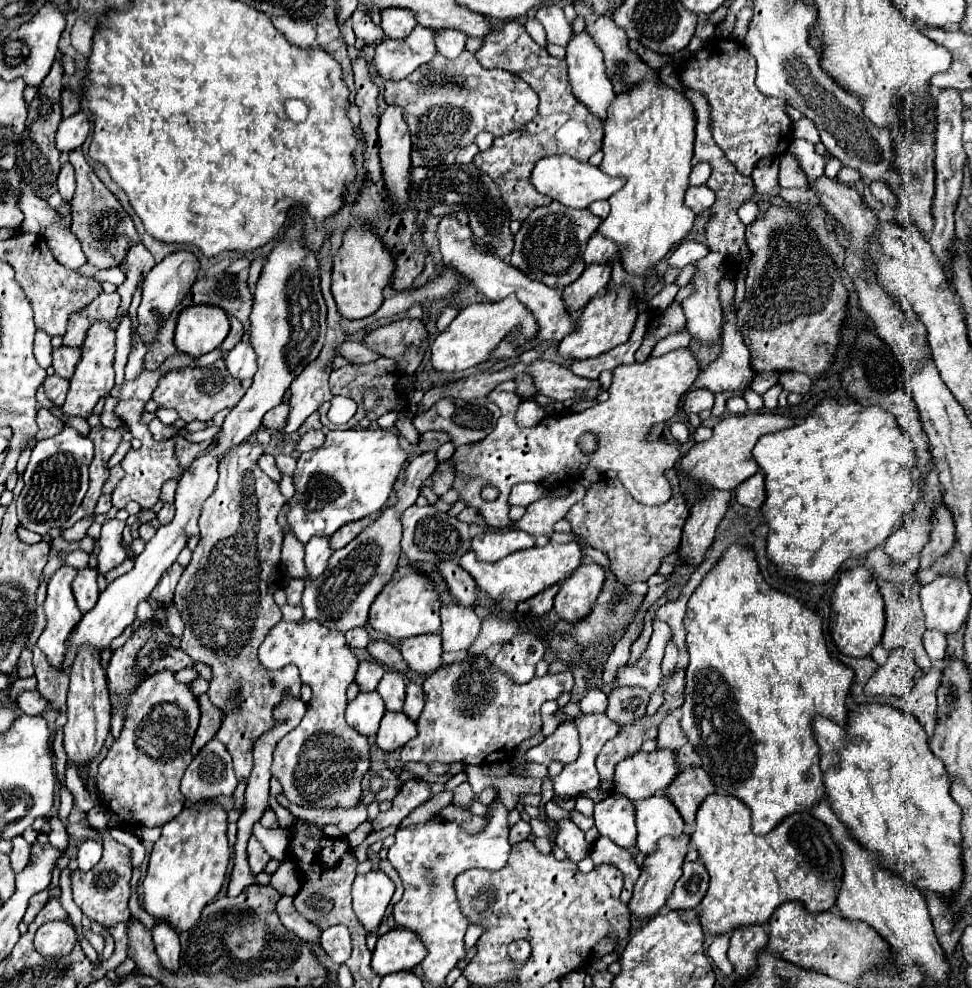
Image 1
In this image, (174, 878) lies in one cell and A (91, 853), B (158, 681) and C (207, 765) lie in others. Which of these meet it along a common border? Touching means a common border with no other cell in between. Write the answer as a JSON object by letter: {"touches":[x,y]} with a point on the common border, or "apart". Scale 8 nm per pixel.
{"A":"apart","B":{"touches":[175,815]},"C":{"touches":[199,801]}}

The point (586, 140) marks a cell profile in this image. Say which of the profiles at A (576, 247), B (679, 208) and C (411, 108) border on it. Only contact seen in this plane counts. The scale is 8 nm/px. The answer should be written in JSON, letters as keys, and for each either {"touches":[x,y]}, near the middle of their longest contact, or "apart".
{"A":{"touches":[534,210]},"B":{"touches":[603,135]},"C":{"touches":[524,81]}}

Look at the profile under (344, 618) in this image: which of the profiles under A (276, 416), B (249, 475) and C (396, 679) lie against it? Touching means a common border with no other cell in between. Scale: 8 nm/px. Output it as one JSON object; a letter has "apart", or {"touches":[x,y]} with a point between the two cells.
{"A":"apart","B":{"touches":[281,555]},"C":"apart"}

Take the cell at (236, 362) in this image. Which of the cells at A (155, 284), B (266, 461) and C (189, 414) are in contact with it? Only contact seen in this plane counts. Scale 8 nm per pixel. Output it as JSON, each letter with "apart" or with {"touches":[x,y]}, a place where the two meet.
{"A":"apart","B":"apart","C":{"touches":[229,371]}}

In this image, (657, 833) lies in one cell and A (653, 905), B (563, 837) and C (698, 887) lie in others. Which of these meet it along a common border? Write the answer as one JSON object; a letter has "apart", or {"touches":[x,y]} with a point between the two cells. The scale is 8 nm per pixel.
{"A":{"touches":[661,839]},"B":"apart","C":"apart"}

